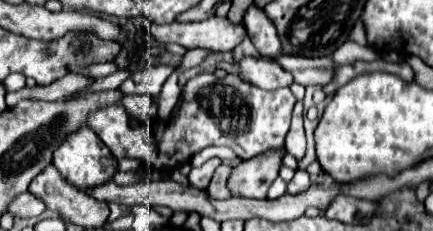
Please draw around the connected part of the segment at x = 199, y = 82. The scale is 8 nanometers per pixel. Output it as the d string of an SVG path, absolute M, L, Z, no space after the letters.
M212 73L192 77L182 87L180 99L178 111L166 121L154 120L130 127L126 109L122 105L108 105L88 115L88 127L108 145L116 159L140 159L150 169L164 173L164 167L176 169L210 145L226 145L240 159L250 159L268 149L284 147L292 107L296 103L296 97L288 87L264 91L236 75L218 79Z

